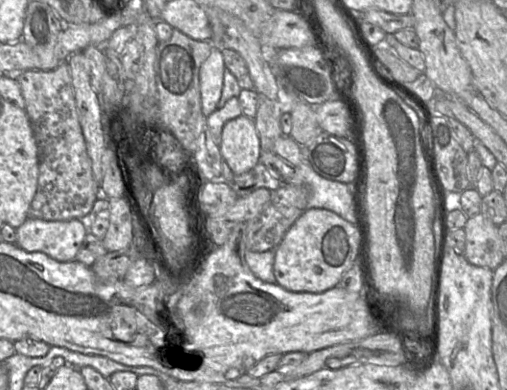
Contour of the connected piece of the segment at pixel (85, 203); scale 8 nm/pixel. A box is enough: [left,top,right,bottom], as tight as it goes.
[16,63,100,221]

